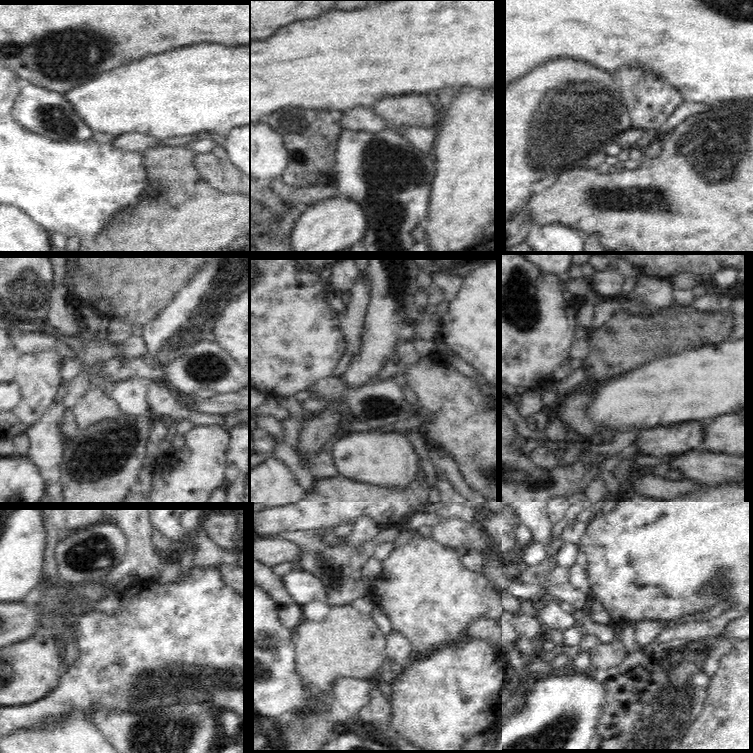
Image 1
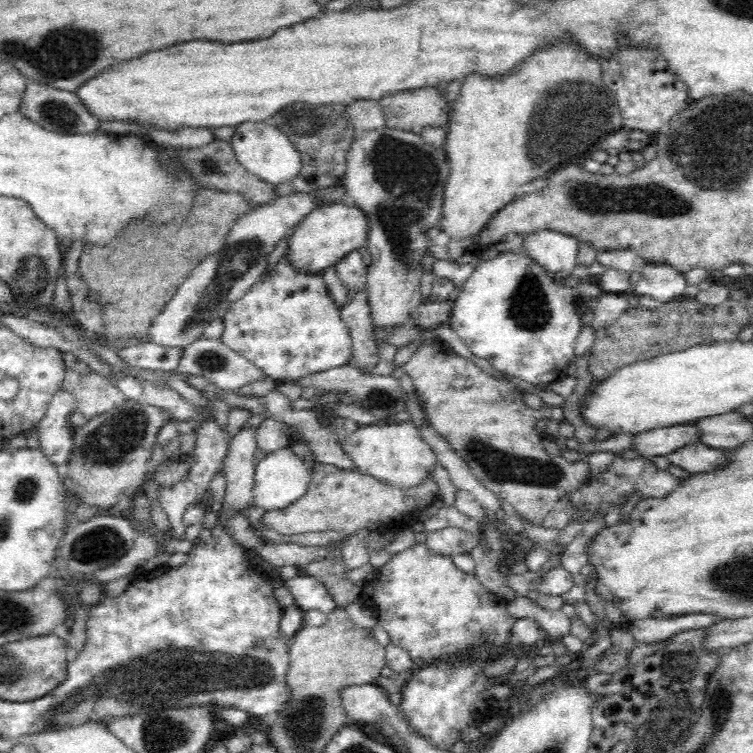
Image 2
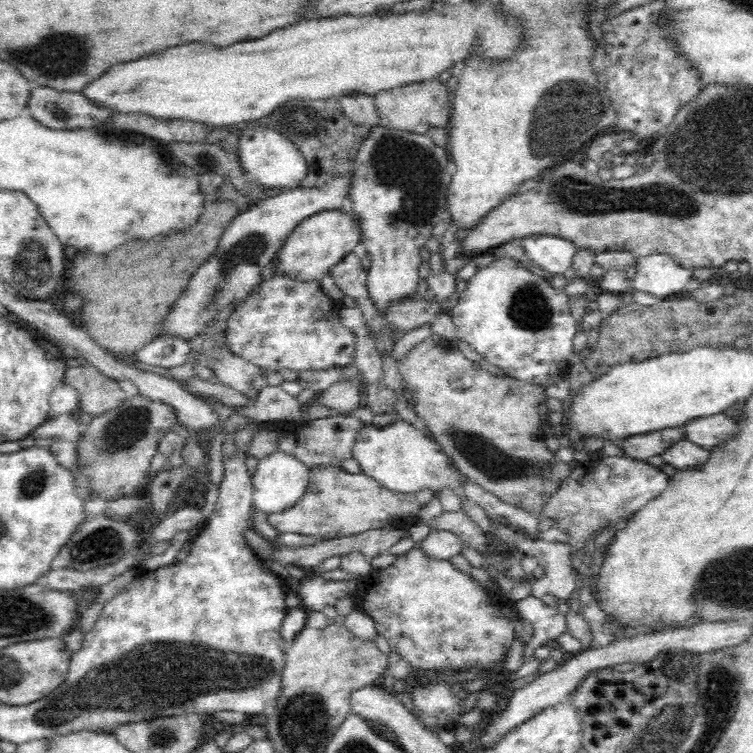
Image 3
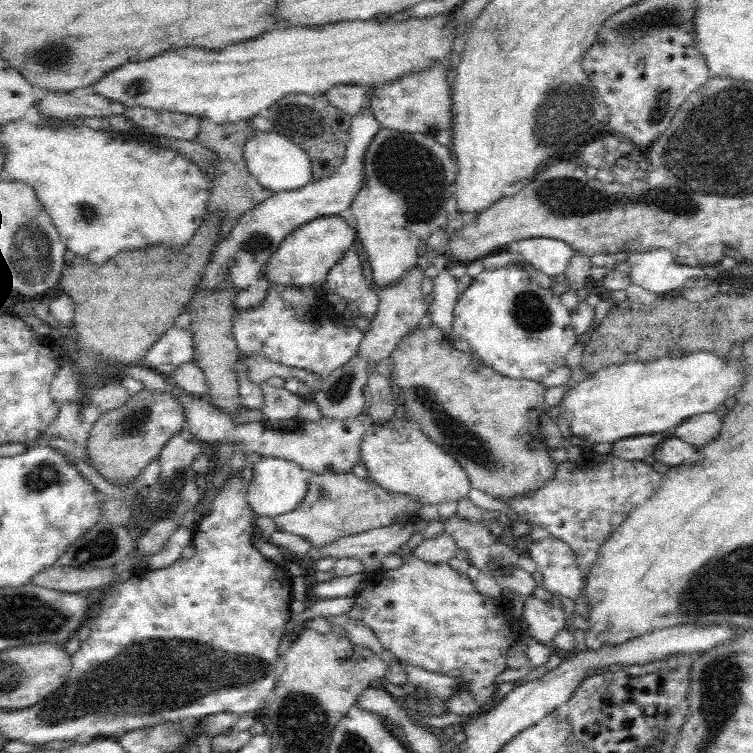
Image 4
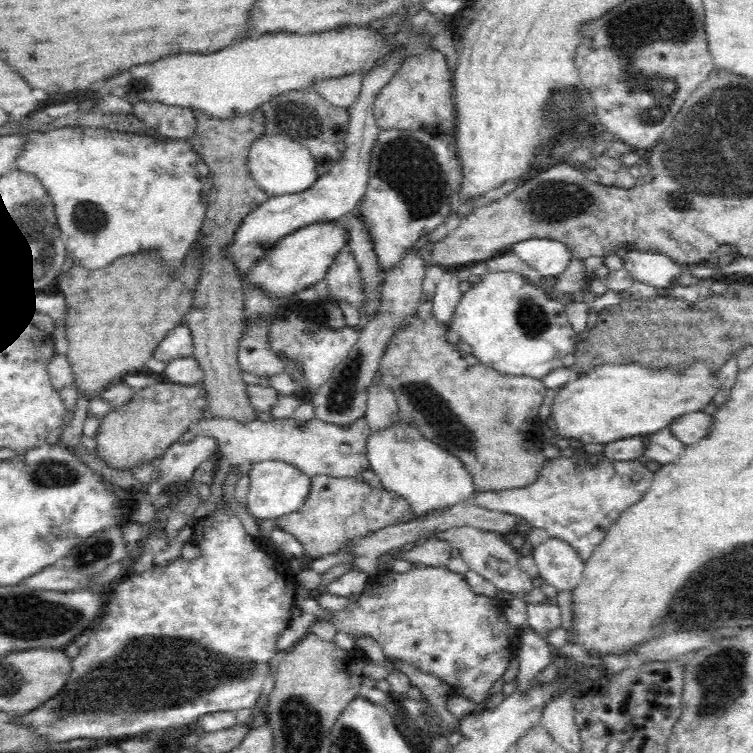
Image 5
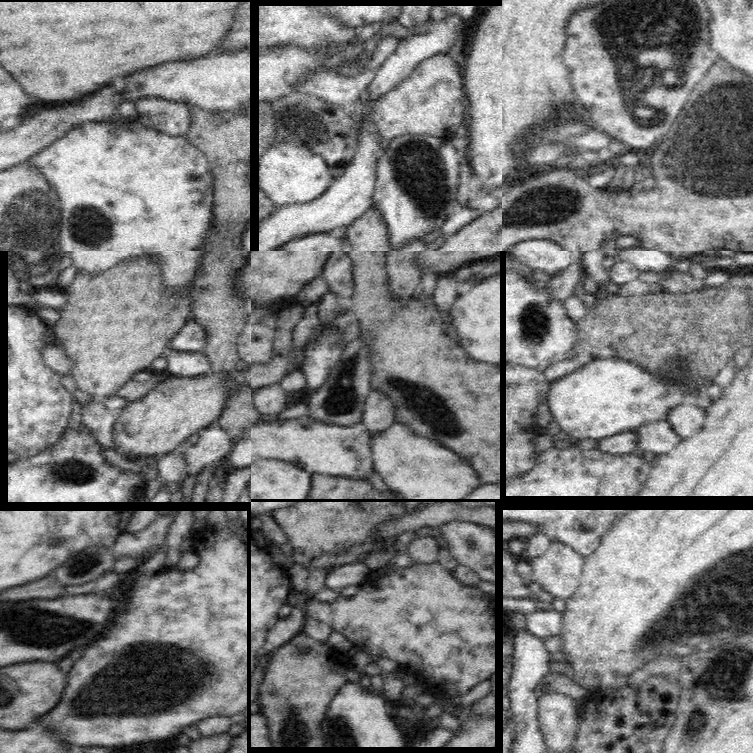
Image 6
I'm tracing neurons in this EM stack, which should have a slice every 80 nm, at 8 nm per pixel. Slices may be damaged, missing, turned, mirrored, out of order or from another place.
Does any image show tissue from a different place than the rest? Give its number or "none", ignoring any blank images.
none

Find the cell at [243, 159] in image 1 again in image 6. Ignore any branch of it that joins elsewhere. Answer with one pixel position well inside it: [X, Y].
[288, 174]

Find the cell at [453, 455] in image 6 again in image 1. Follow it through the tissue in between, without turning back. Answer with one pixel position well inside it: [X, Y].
[385, 459]

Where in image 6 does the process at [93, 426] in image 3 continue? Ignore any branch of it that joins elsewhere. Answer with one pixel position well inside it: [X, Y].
[161, 420]

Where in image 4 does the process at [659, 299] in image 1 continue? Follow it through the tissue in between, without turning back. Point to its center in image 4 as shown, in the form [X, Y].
[656, 271]

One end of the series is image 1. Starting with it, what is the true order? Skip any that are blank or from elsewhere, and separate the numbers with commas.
1, 2, 3, 4, 5, 6

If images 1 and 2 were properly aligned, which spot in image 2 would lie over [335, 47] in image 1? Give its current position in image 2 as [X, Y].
[344, 47]

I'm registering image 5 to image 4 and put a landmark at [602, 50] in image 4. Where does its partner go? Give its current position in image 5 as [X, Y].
[602, 50]

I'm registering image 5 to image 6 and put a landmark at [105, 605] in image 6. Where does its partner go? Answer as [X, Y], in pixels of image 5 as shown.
[110, 597]

